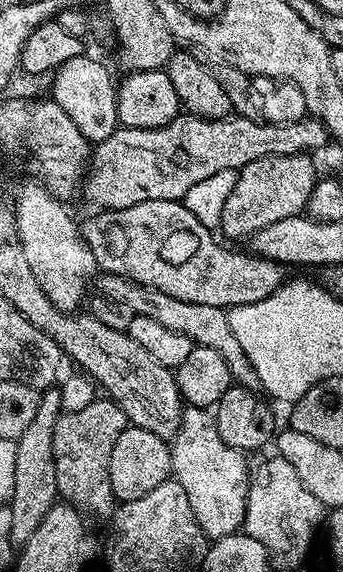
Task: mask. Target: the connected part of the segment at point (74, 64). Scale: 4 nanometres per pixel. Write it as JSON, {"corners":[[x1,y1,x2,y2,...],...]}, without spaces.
{"corners":[[81,56,74,60,66,60,54,71,56,78,52,82,52,91,50,97,52,101,74,120,78,132,86,136,90,144,95,144,106,140,120,126,120,117,118,116,118,104,116,103,117,79,112,79,112,74,96,58]]}

